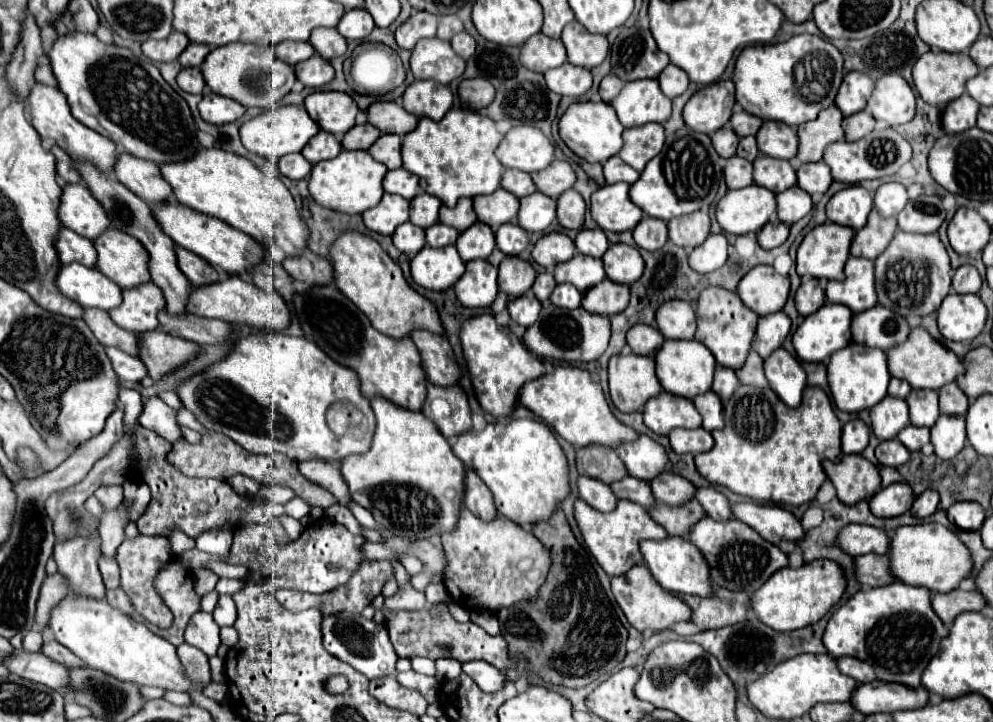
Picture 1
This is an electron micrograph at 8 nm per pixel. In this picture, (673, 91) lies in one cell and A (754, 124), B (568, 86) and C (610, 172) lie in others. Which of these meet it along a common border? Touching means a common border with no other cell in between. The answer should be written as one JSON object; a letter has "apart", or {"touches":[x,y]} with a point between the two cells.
{"A":"apart","B":"apart","C":"apart"}

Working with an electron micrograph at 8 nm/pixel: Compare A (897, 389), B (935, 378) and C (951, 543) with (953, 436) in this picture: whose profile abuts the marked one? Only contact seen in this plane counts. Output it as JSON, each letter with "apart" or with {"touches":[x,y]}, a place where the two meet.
{"A":"apart","B":"apart","C":"apart"}

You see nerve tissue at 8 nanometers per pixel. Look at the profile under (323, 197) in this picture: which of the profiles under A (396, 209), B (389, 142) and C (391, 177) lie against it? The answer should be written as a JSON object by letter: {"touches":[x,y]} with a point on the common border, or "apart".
{"A":{"touches":[374,206]},"B":{"touches":[377,161]},"C":{"touches":[382,180]}}

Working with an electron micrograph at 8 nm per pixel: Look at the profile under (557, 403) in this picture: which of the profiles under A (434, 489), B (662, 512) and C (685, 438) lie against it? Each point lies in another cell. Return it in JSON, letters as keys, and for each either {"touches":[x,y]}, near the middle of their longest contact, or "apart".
{"A":"apart","B":"apart","C":"apart"}

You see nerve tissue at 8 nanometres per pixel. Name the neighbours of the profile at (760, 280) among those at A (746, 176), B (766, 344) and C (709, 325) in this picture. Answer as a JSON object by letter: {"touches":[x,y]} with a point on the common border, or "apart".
{"A":"apart","B":{"touches":[771,313]},"C":{"touches":[746,305]}}

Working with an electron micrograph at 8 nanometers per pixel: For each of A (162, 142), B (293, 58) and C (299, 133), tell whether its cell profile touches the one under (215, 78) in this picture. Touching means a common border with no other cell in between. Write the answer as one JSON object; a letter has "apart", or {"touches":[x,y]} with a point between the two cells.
{"A":"apart","B":{"touches":[279,57]},"C":{"touches":[272,104]}}

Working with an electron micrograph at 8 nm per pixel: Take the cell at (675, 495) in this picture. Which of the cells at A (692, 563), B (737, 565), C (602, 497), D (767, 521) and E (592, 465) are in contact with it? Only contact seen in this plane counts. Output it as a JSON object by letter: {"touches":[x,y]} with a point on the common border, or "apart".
{"A":"apart","B":"apart","C":"apart","D":"apart","E":"apart"}

